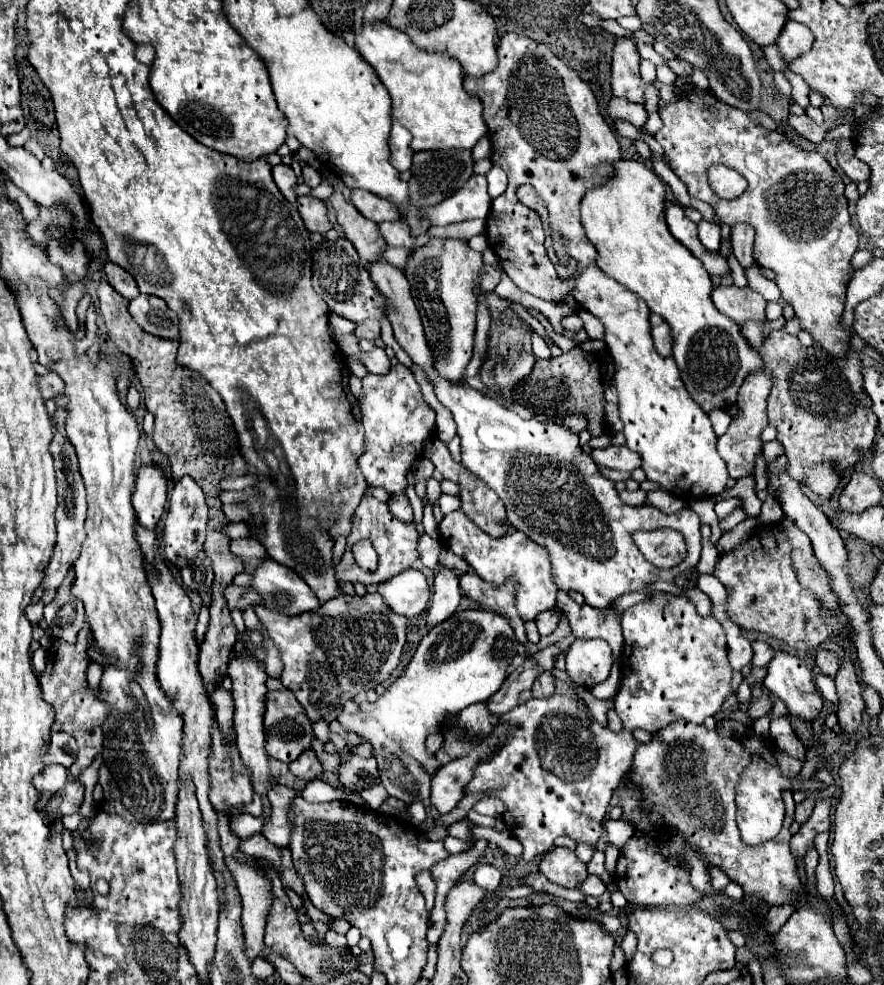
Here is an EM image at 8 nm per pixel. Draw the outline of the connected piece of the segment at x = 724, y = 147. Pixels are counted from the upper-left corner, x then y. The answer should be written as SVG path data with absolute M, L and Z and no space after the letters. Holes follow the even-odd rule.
M692 87L676 101L664 105L658 113L664 127L654 135L654 139L662 145L672 171L686 183L690 195L710 203L722 223L748 223L756 229L754 259L758 265L776 273L776 285L782 291L782 299L794 307L794 315L800 319L802 329L810 331L814 345L826 349L830 355L844 355L848 349L850 331L840 327L840 317L844 311L846 287L854 273L850 267L850 257L858 249L858 231L850 225L842 177L816 151L804 151L788 141L772 145L768 141L768 129L750 119L746 111L716 99L708 89ZM714 163L724 163L738 171L748 181L748 189L736 199L720 199L710 189L708 181L702 183L702 175L706 175L706 169Z

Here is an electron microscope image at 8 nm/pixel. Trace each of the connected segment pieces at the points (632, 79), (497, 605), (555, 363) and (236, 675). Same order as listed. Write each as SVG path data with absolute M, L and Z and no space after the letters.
M620 37L614 45L612 61L612 93L636 103L644 103L646 83L640 77L640 53L632 39Z
M464 573L460 579L460 587L462 587L464 595L472 597L480 605L484 605L484 607L500 613L504 619L508 619L508 623L512 625L512 629L516 633L518 643L528 645L524 621L516 611L516 595L514 595L516 581L514 579L506 579L506 583L494 585L494 583L482 581L476 573Z
M574 347L568 353L550 359L536 359L532 373L514 385L512 399L528 407L536 419L540 421L562 421L570 415L584 415L588 421L586 431L592 437L604 435L606 419L604 419L604 385L602 385L602 369L596 357L582 347Z
M236 655L228 661L228 675L232 677L232 695L234 695L234 731L236 731L236 747L240 751L242 763L250 769L252 789L258 797L266 797L270 789L270 773L268 773L268 755L266 755L266 739L262 735L262 715L264 715L264 697L266 697L266 671L252 657L252 663L244 663L244 659L236 659Z

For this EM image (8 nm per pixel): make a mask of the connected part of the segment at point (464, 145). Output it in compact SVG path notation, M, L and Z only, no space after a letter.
M368 23L356 35L356 51L370 63L392 97L392 117L412 133L412 151L472 149L488 129L484 123L484 105L470 97L462 87L462 67L448 55L420 51L412 41L388 27L388 23Z

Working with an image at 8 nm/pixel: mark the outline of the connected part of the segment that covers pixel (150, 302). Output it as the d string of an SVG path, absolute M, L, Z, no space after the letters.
M140 293L130 301L130 313L144 331L164 339L178 339L178 317L164 299Z

